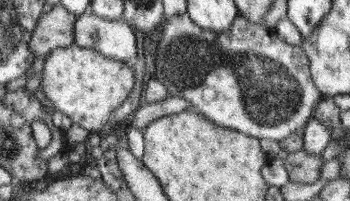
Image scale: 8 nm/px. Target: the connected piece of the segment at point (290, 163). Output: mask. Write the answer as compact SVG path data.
M305 150L288 153L283 162L289 181L314 183L319 179L319 170L323 163L321 154L309 154Z

